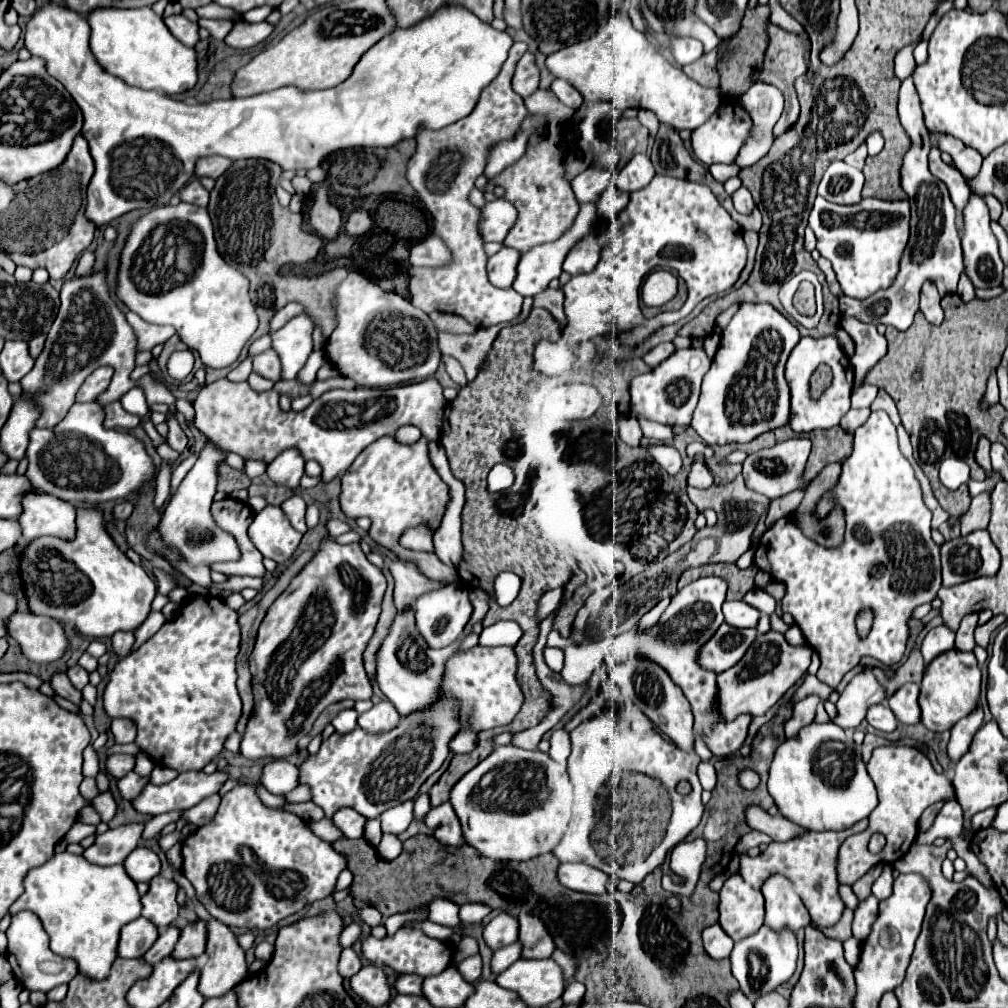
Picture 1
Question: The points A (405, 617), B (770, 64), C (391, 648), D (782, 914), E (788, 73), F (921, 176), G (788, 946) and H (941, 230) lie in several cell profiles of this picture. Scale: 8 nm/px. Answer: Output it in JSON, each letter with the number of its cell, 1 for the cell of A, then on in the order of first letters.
{"A":1,"B":2,"C":1,"D":3,"E":2,"F":4,"G":5,"H":4}

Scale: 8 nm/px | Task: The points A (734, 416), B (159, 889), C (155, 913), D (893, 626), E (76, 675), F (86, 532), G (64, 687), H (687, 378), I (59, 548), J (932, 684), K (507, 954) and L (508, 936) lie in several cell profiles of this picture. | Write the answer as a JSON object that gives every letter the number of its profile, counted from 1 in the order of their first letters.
{"A":1,"B":2,"C":2,"D":3,"E":4,"F":5,"G":6,"H":7,"I":5,"J":8,"K":9,"L":10}

